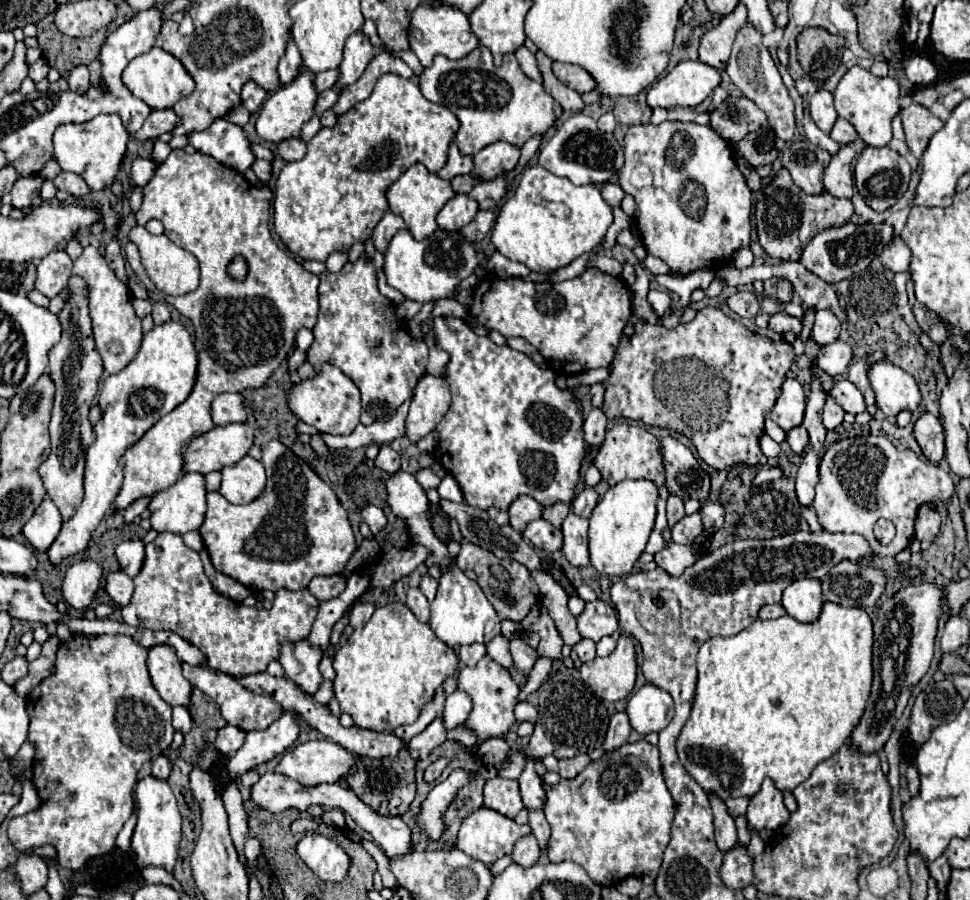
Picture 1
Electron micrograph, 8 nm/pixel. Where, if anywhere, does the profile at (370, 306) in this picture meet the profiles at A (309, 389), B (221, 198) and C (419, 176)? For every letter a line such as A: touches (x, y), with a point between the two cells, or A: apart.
A: touches (351, 381)
B: touches (318, 301)
C: apart

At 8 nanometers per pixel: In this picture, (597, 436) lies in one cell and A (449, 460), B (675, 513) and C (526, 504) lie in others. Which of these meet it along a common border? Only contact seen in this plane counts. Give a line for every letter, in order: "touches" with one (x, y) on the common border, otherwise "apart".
A: touches (583, 438)
B: apart
C: apart

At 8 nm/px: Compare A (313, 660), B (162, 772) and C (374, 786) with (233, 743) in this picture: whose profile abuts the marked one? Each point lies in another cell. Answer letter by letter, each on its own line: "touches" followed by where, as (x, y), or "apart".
A: apart
B: apart
C: apart

